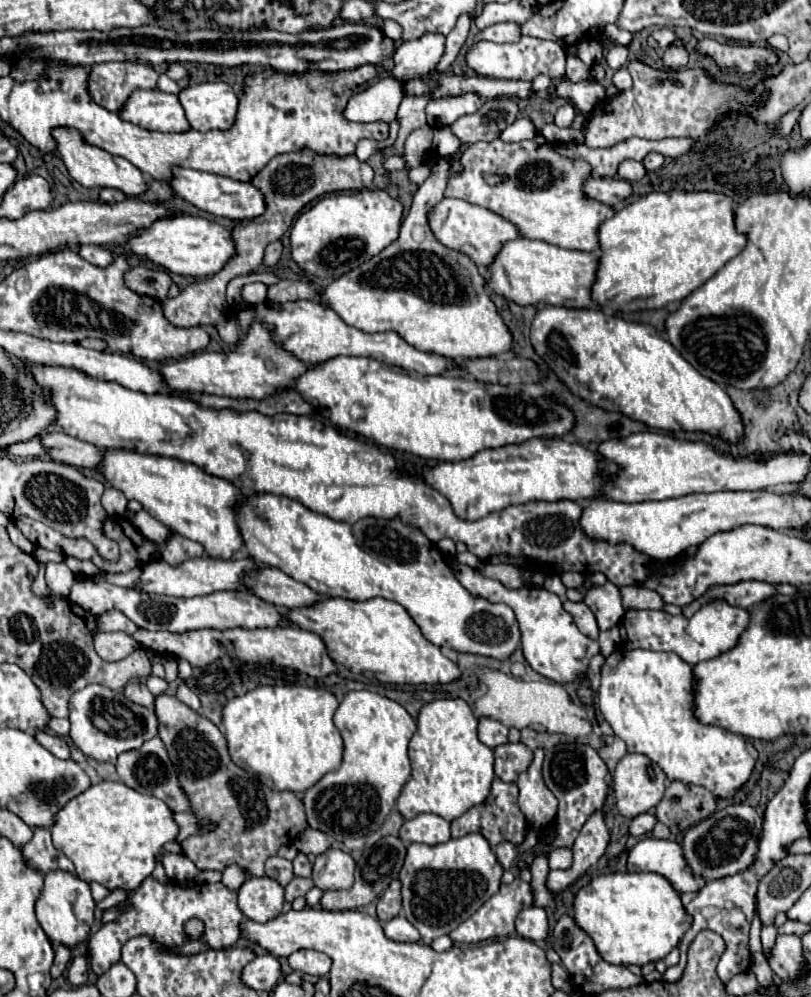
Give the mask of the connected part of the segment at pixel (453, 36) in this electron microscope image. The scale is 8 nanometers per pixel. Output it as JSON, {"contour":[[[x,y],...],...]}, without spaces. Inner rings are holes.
{"contour":[[[461,15],[461,17],[459,17],[455,29],[445,37],[445,39],[447,39],[447,41],[445,41],[445,53],[443,53],[443,57],[439,59],[439,63],[435,65],[435,69],[429,71],[429,77],[435,77],[435,75],[439,75],[439,73],[445,73],[445,71],[449,69],[449,65],[455,61],[455,57],[457,57],[461,45],[463,45],[465,39],[467,39],[469,23],[471,23],[471,19],[469,19],[467,15]]]}

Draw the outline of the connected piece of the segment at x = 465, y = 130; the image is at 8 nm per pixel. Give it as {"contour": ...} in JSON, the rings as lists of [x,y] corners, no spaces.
{"contour":[[[511,97],[489,99],[475,113],[461,117],[455,121],[453,133],[461,139],[461,143],[471,145],[477,141],[493,141],[501,135],[505,127],[509,127],[517,119],[517,101]]]}

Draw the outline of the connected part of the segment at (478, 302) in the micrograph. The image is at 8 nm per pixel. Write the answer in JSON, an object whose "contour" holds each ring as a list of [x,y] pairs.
{"contour":[[[437,151],[427,153],[425,165],[431,167],[431,175],[419,185],[413,197],[409,215],[401,223],[397,241],[393,241],[387,249],[383,249],[371,261],[351,269],[343,277],[325,285],[319,291],[319,303],[325,307],[331,307],[347,325],[359,331],[365,331],[365,333],[395,331],[419,351],[443,355],[455,361],[465,361],[467,357],[491,357],[497,353],[511,351],[511,333],[507,331],[507,325],[503,323],[495,305],[491,303],[489,293],[477,293],[473,289],[471,275],[467,269],[463,269],[465,255],[441,245],[433,237],[429,223],[425,219],[429,209],[443,199],[447,179],[451,177],[451,161],[453,161],[451,157],[443,157]]]}

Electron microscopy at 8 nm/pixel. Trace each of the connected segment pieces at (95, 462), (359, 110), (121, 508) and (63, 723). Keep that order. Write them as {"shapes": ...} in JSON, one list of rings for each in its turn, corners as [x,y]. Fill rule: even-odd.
{"shapes":[[[[47,431],[39,435],[39,441],[53,461],[61,461],[73,467],[99,469],[101,449],[95,445],[87,445],[71,435],[65,435],[63,431]]],[[[393,77],[379,79],[377,83],[369,85],[361,93],[353,95],[345,109],[345,119],[357,123],[369,121],[385,121],[391,123],[397,117],[399,103],[403,101],[405,93],[401,93],[401,83]]],[[[107,487],[103,497],[101,497],[101,503],[103,503],[103,509],[115,517],[115,515],[123,515],[125,513],[125,507],[127,507],[127,499],[123,497],[123,493],[119,493],[117,489],[113,487]]],[[[51,717],[51,721],[47,723],[47,727],[55,733],[55,735],[67,735],[69,733],[69,721],[67,719],[57,719],[57,717]]]]}

